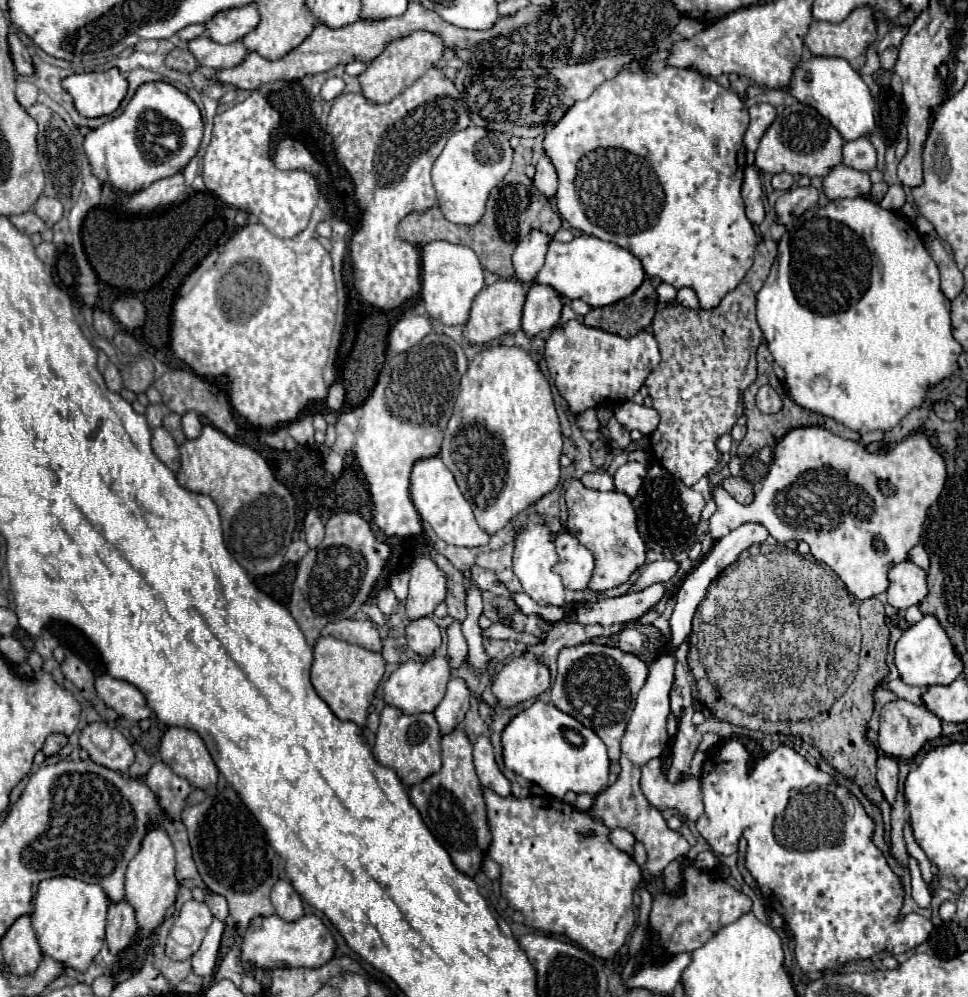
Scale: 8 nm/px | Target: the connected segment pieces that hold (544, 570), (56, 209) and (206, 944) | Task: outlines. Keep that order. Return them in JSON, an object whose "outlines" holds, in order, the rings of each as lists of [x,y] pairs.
{"outlines":[[[[531,514],[529,526],[515,536],[513,570],[515,570],[517,578],[521,580],[525,594],[529,594],[541,606],[549,606],[549,604],[559,606],[559,608],[565,606],[565,586],[561,582],[561,576],[553,570],[557,560],[559,558],[557,558],[557,552],[553,546],[553,534],[549,532],[549,528],[545,526],[545,522],[539,514]]],[[[41,196],[41,198],[35,202],[33,210],[35,210],[35,214],[37,214],[39,218],[43,218],[43,222],[45,222],[49,228],[63,216],[63,204],[61,204],[59,200],[51,198],[51,196]]],[[[213,918],[213,924],[209,926],[209,930],[207,930],[207,934],[203,938],[201,948],[191,958],[195,974],[199,974],[199,976],[211,976],[215,972],[223,928],[225,928],[225,924],[221,920],[217,920],[217,918]]]]}

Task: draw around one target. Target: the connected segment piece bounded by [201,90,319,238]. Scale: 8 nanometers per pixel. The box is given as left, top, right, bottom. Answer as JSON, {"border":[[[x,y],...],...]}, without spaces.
{"border":[[[253,90],[251,96],[213,118],[213,136],[203,156],[203,182],[227,206],[247,210],[275,236],[293,238],[309,222],[319,200],[315,178],[303,170],[279,170],[271,156],[271,132],[281,122],[265,94]]]}

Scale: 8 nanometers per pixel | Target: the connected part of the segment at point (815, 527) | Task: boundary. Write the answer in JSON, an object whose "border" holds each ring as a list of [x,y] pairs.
{"border":[[[803,426],[787,432],[773,450],[773,462],[755,500],[747,506],[733,500],[721,486],[709,484],[717,504],[709,532],[721,540],[745,522],[761,522],[777,542],[807,542],[815,560],[825,562],[845,582],[847,590],[859,598],[873,598],[887,590],[887,572],[893,564],[907,560],[907,552],[919,542],[929,506],[939,498],[945,484],[945,462],[923,432],[913,432],[887,452],[867,452],[853,440],[835,436],[819,426]]]}

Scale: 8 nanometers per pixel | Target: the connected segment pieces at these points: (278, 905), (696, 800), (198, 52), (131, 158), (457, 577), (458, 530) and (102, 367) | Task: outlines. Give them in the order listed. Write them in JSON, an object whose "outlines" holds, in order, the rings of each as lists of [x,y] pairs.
{"outlines":[[[[279,880],[273,886],[271,892],[271,902],[275,906],[275,914],[287,922],[295,922],[299,920],[305,912],[303,912],[303,902],[301,896],[295,892],[295,888],[291,886],[291,882],[287,880]]],[[[651,759],[641,768],[641,790],[649,804],[657,810],[675,808],[689,820],[699,820],[703,814],[701,802],[701,784],[671,784],[665,778],[662,762]]],[[[199,36],[187,44],[189,52],[197,58],[201,66],[209,66],[215,70],[233,68],[241,64],[247,56],[247,48],[243,42],[231,42],[231,44],[217,44],[205,36]]],[[[149,82],[149,84],[143,84],[135,92],[127,108],[117,118],[105,122],[103,126],[91,130],[85,136],[83,150],[91,164],[93,176],[97,176],[103,184],[105,182],[111,184],[115,190],[133,194],[137,190],[151,186],[155,180],[169,178],[175,172],[181,172],[189,164],[189,160],[197,154],[201,138],[203,138],[203,120],[201,120],[201,112],[195,106],[195,102],[171,84]]],[[[431,550],[431,560],[435,560],[435,564],[439,564],[439,568],[443,568],[443,574],[447,576],[447,612],[451,618],[463,622],[467,612],[465,612],[465,586],[463,586],[463,574],[445,558],[441,556],[437,550]]],[[[439,456],[423,458],[415,462],[411,472],[411,500],[421,520],[425,520],[433,528],[433,532],[447,544],[473,548],[473,546],[485,546],[489,542],[489,534],[477,526],[471,506],[459,492],[459,486],[455,484],[453,474],[449,472],[449,468],[443,464]]],[[[99,350],[97,368],[99,368],[99,372],[103,374],[107,388],[109,388],[109,390],[113,390],[113,392],[121,392],[121,388],[123,388],[123,384],[121,384],[121,374],[119,374],[117,366],[115,366],[113,362],[109,362],[109,358],[105,356],[105,352],[103,352],[103,350]]]]}

